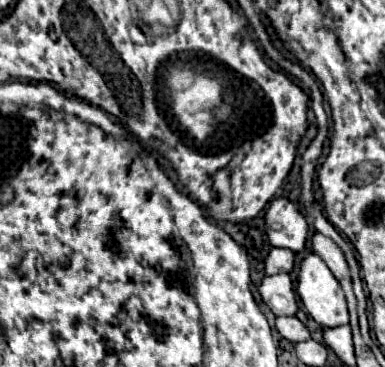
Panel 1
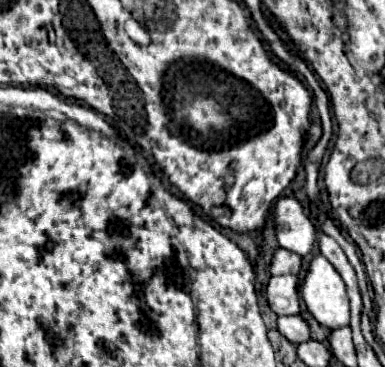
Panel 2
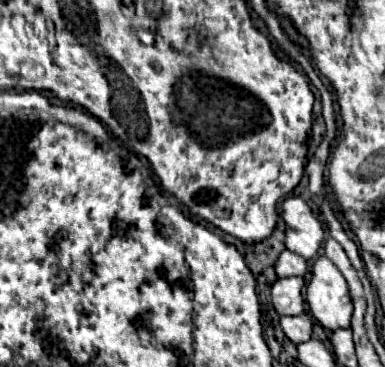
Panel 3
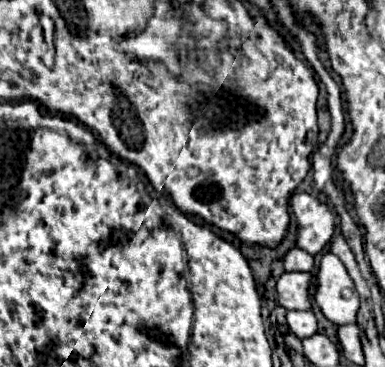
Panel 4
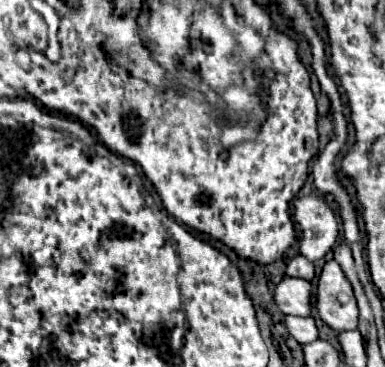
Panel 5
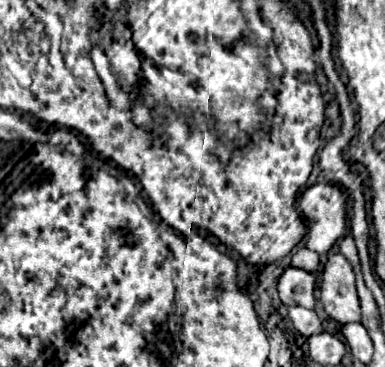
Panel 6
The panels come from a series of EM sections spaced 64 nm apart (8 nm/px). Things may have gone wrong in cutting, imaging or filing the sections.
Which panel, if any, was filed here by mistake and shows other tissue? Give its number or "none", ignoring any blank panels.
none

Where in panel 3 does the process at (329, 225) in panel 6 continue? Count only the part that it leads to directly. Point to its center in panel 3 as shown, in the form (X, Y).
(304, 230)

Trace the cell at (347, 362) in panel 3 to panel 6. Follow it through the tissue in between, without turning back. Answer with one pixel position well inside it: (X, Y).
(361, 346)

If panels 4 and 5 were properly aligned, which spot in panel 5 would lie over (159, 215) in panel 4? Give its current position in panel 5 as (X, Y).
(156, 220)

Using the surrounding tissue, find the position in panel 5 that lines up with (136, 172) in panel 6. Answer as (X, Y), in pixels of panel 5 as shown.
(136, 163)

